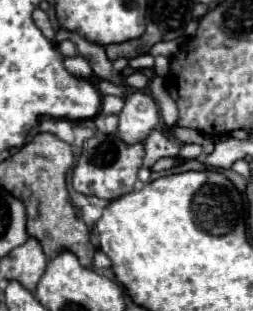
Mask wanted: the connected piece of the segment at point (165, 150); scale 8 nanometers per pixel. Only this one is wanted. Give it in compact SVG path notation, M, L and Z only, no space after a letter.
M163 132L149 134L143 146L145 146L145 158L143 158L145 168L151 168L159 158L165 158L165 156L175 158L179 154L179 146L171 138L167 138Z

